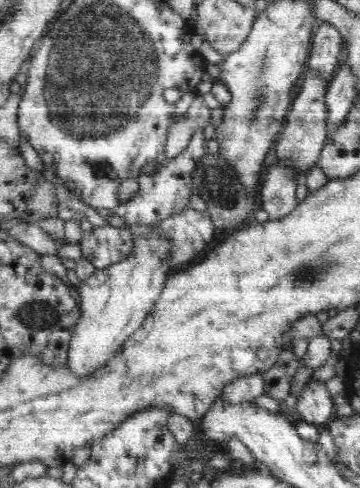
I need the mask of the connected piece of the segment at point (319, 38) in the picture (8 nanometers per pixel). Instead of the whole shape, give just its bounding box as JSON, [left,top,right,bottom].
[307,22,344,84]

